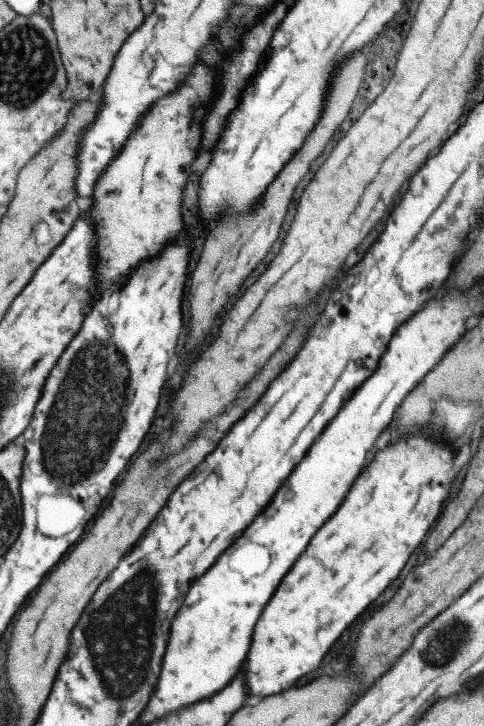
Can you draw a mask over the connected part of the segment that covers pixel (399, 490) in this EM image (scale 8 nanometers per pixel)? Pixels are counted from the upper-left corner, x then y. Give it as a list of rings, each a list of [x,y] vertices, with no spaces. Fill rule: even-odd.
[[[419,431],[397,439],[374,454],[352,482],[337,510],[311,537],[308,546],[285,574],[281,586],[277,586],[273,598],[267,601],[267,610],[261,611],[243,662],[245,666],[241,666],[251,696],[277,694],[303,674],[315,670],[339,634],[387,588],[391,580],[399,576],[409,554],[433,526],[441,504],[447,498],[451,478],[455,476],[455,456],[457,454],[449,450],[447,444],[429,440]]]

